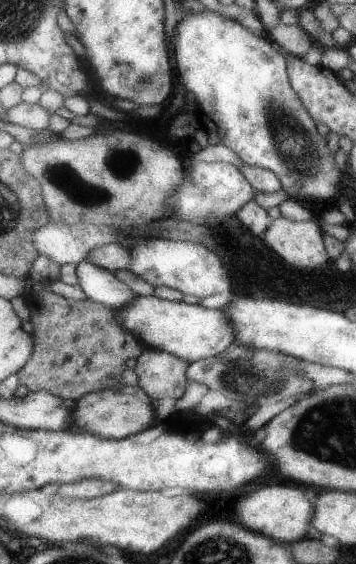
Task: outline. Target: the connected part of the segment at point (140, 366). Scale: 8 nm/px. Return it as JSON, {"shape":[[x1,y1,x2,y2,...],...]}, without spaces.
{"shape":[[145,347,135,359,133,371,138,377,138,386,153,403,163,397,177,399,183,395,188,382,185,377,186,361]]}

